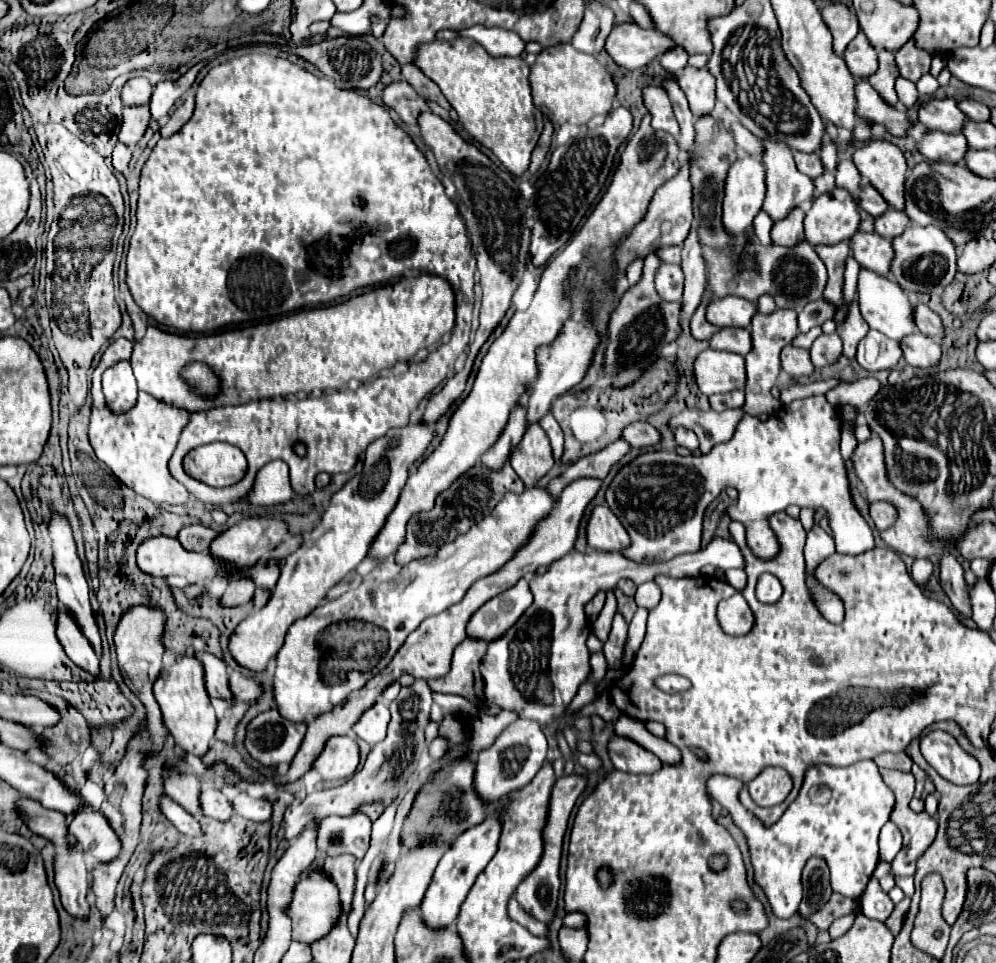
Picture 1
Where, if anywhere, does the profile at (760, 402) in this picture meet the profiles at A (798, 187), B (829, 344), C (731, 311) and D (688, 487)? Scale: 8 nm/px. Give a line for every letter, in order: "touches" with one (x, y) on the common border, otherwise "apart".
A: apart
B: apart
C: touches (752, 319)
D: touches (776, 411)

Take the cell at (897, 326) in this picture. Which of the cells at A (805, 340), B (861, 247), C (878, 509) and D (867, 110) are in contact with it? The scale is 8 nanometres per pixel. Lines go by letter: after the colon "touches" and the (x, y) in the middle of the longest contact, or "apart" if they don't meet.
A: apart
B: touches (874, 271)
C: apart
D: apart

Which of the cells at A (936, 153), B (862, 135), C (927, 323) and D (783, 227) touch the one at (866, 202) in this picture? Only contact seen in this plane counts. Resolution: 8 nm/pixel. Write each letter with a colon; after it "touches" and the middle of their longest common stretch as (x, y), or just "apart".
A: apart
B: apart
C: apart
D: apart

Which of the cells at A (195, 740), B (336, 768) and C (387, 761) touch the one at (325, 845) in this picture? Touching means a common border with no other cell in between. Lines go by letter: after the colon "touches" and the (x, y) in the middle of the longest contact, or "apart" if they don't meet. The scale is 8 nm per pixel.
A: apart
B: apart
C: touches (337, 815)

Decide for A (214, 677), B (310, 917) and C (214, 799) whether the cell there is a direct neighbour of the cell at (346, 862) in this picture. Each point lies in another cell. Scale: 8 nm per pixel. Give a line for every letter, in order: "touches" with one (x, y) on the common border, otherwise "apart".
A: apart
B: touches (335, 885)
C: apart

